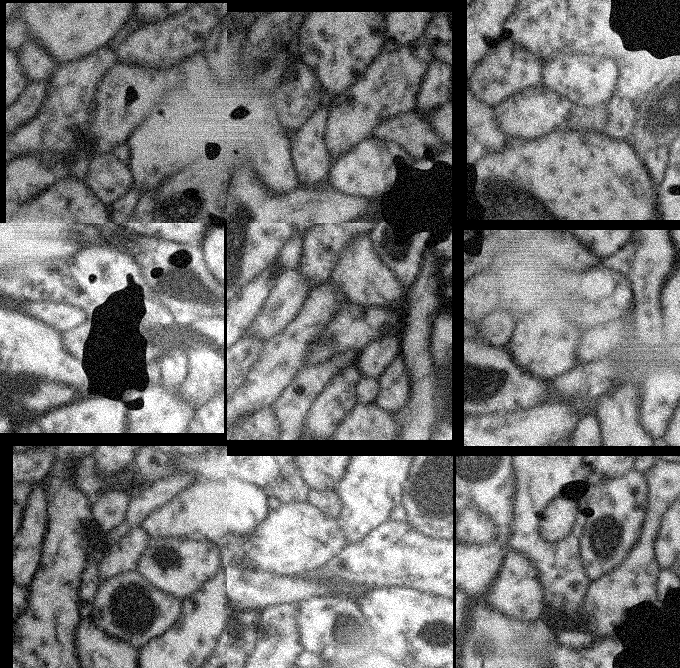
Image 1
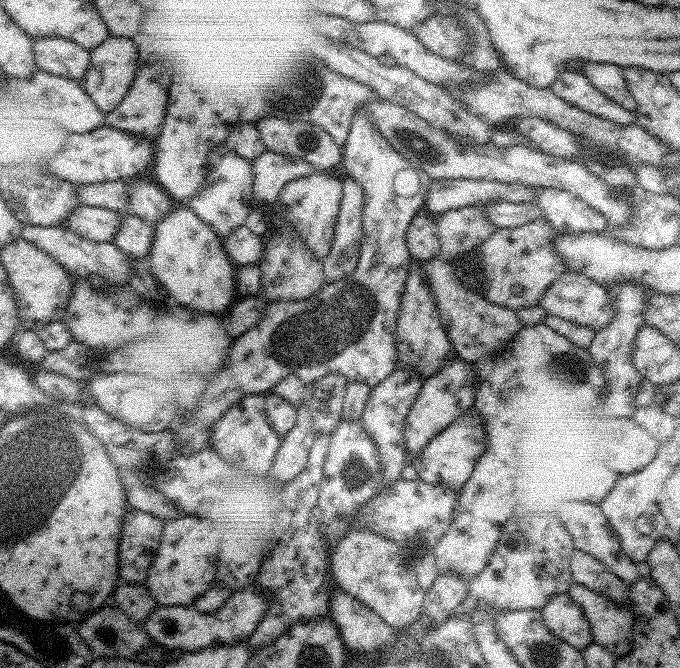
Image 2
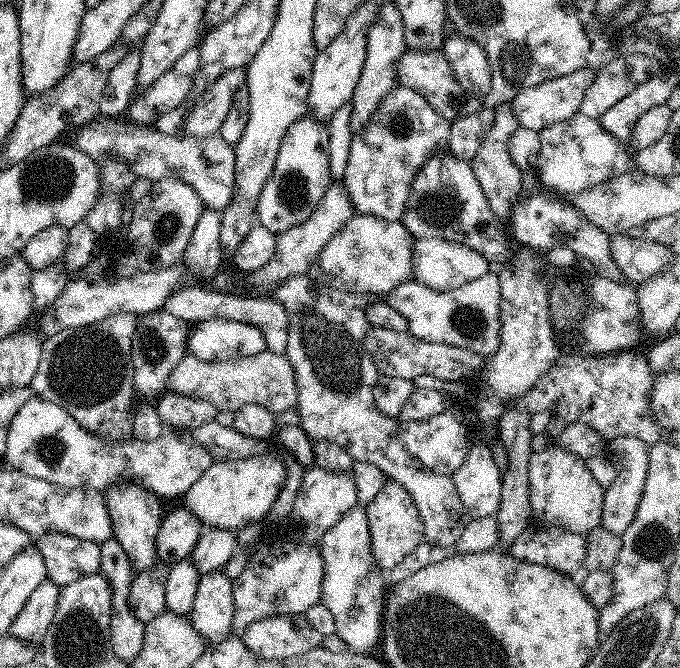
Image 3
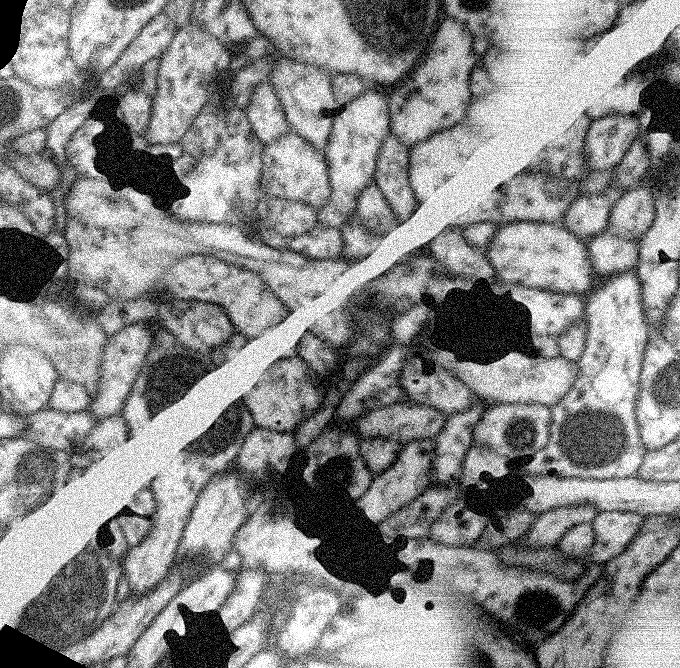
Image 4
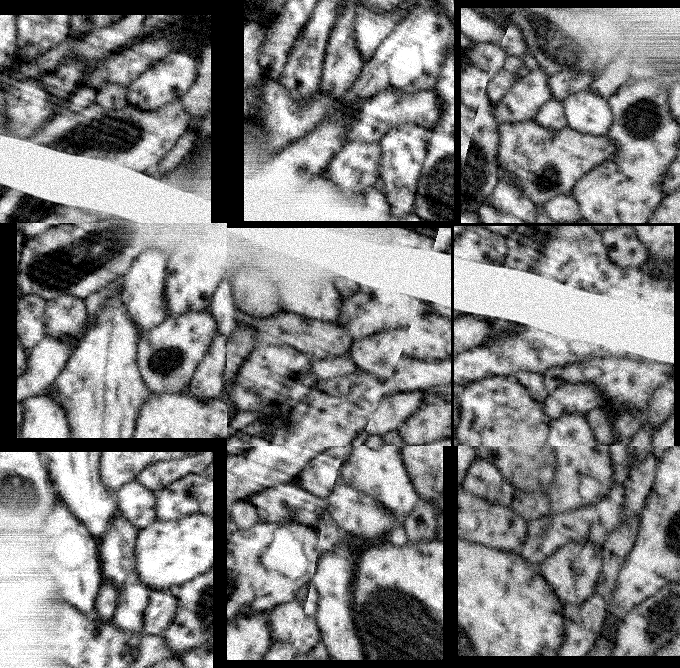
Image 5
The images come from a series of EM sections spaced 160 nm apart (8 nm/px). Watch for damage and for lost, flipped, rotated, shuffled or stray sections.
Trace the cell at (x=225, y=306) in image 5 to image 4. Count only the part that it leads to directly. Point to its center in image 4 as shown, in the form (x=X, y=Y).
(x=410, y=474)

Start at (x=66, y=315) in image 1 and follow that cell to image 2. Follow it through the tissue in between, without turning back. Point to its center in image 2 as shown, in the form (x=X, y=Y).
(x=341, y=263)

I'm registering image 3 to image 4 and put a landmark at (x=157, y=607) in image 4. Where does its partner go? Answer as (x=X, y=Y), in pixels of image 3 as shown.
(x=397, y=15)

